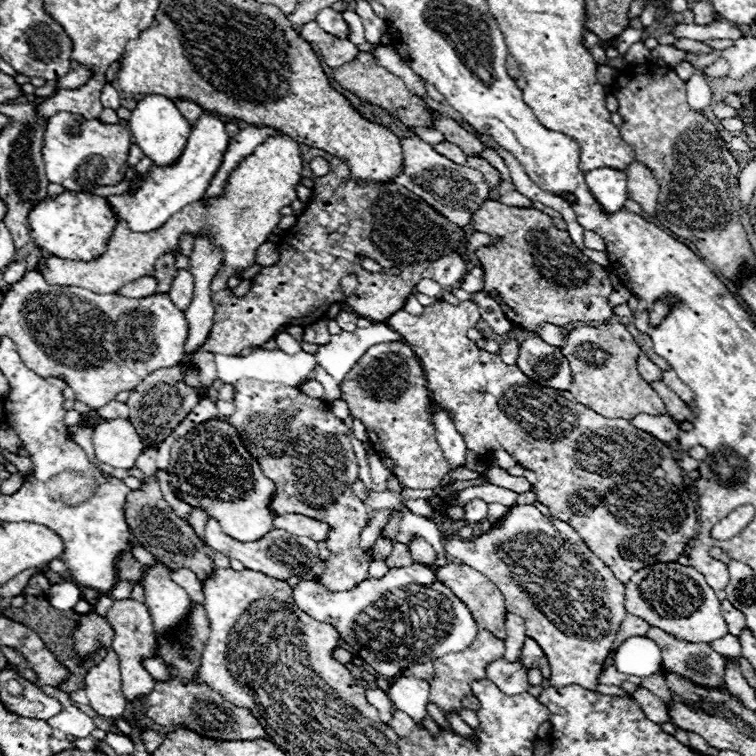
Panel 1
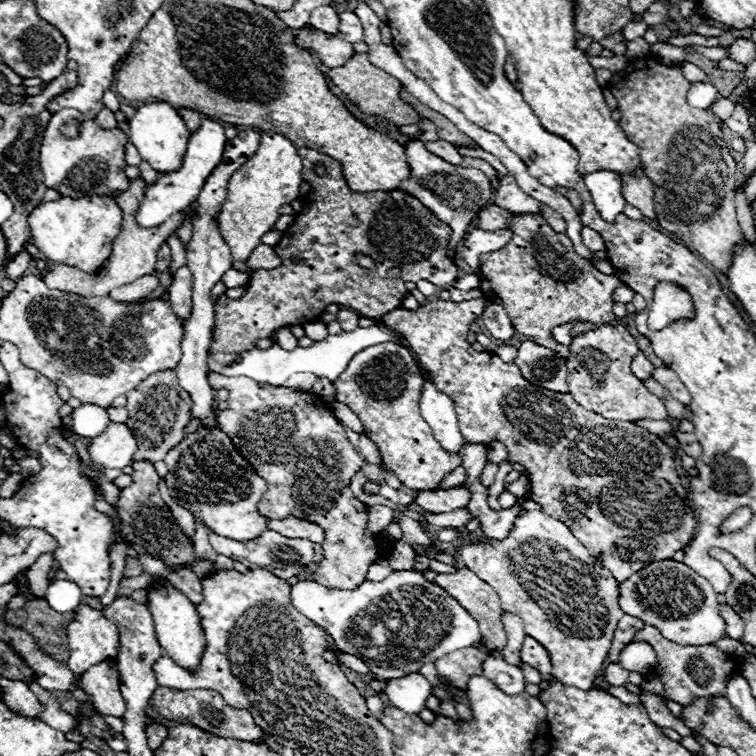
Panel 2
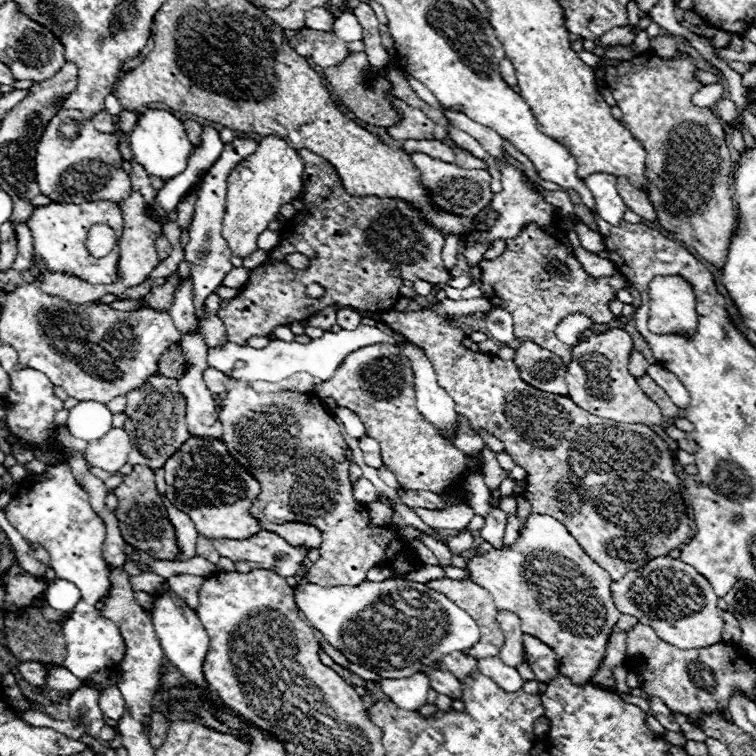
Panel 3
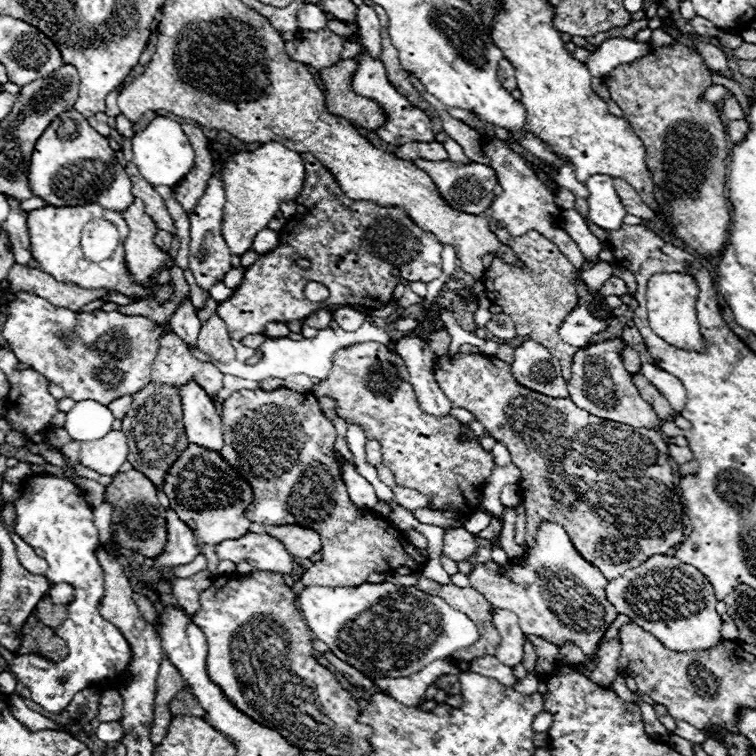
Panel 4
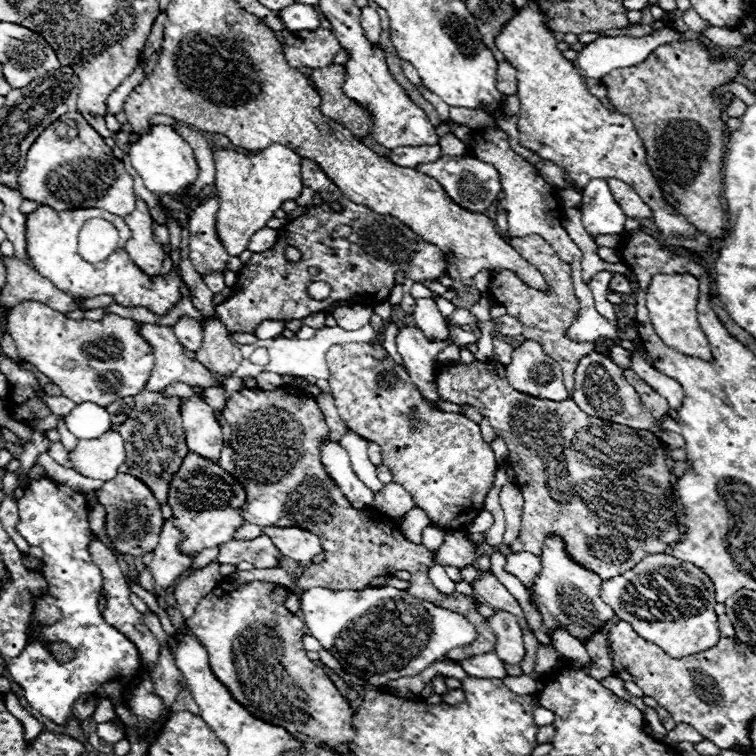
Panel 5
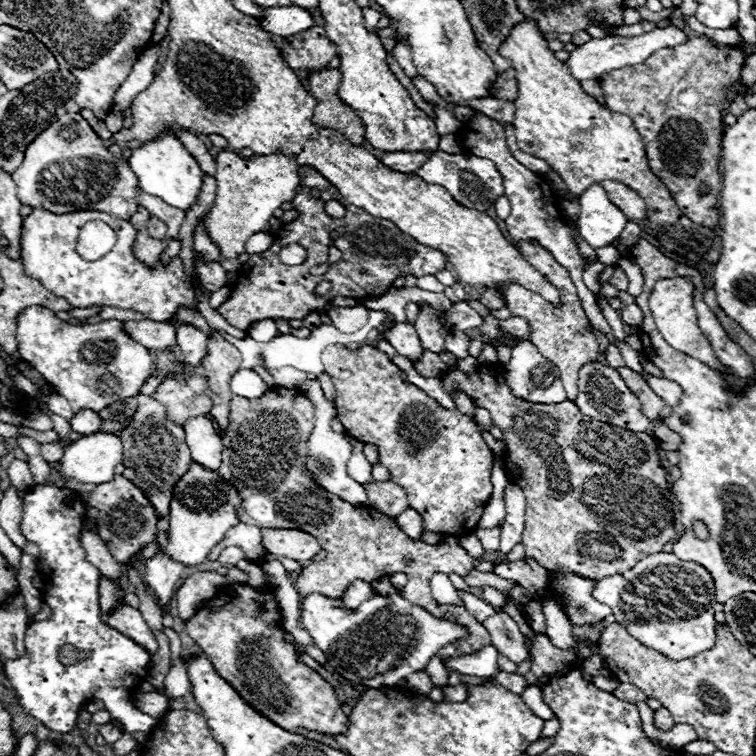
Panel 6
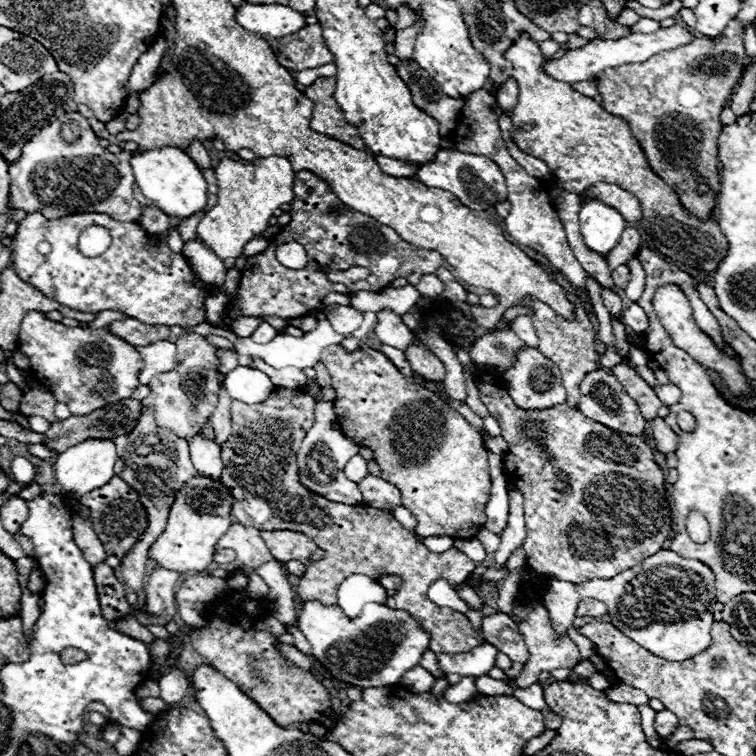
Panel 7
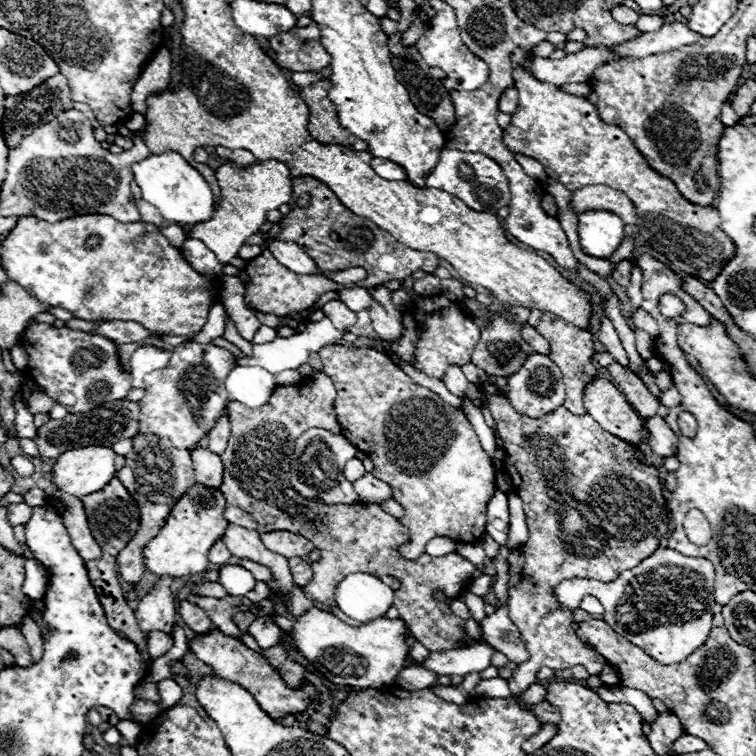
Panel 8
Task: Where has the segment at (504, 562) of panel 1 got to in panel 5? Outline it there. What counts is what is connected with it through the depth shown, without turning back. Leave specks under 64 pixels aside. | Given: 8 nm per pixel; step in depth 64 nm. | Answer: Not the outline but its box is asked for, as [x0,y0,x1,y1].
[472,536,614,640]

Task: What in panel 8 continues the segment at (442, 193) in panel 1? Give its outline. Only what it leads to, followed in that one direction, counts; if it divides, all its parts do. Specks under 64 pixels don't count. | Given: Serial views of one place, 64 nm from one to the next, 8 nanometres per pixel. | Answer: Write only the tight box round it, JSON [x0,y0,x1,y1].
[426,148,512,212]

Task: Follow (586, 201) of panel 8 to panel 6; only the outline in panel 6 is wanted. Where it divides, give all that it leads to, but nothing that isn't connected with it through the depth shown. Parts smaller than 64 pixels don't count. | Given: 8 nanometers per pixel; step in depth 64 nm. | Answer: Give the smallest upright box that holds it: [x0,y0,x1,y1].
[602,180,646,220]

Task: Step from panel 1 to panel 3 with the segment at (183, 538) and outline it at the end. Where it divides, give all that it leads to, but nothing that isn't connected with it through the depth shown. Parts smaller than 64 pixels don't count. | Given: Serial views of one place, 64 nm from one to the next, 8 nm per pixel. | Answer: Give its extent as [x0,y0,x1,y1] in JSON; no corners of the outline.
[112,466,178,560]

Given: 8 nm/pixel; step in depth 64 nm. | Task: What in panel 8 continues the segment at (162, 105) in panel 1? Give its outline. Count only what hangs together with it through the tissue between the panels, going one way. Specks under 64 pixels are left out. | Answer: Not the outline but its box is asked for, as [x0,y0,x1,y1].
[132,152,216,226]

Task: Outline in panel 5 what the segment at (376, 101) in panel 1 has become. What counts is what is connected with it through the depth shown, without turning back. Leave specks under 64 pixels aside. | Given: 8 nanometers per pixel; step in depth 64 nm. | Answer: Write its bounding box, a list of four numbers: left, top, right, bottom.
[310,64,372,140]

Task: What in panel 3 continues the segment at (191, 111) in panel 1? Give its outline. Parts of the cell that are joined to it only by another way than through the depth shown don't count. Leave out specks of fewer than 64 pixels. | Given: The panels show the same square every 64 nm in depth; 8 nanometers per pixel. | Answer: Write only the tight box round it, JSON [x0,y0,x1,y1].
[184,120,202,146]

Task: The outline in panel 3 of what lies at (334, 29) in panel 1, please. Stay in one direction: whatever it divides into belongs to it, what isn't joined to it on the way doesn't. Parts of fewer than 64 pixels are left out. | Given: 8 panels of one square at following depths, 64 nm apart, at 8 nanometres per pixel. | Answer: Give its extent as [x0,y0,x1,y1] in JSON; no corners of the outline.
[304,8,334,32]

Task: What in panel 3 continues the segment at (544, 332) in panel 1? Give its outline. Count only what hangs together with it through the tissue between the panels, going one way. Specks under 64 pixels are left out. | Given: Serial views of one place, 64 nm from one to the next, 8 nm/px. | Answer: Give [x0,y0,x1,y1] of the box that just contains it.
[556,314,594,346]

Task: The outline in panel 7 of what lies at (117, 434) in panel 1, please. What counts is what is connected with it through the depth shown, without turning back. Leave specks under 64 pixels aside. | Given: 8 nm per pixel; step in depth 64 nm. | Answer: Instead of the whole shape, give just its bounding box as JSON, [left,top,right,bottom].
[54,440,118,498]

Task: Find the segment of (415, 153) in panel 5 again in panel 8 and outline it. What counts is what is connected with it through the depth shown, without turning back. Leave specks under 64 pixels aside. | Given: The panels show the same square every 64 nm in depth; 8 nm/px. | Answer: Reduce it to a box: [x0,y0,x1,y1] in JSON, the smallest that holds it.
[370,158,406,180]

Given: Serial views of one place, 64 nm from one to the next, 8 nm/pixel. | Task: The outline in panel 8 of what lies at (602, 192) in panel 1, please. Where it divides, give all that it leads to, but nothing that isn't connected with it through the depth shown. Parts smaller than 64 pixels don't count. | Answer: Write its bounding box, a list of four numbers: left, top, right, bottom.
[578,210,624,260]

